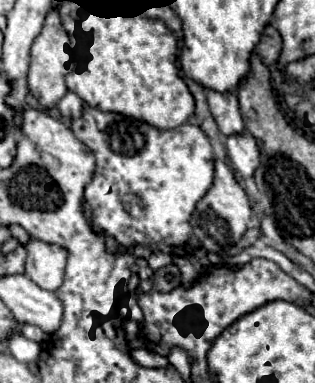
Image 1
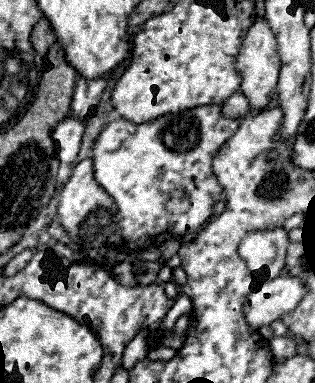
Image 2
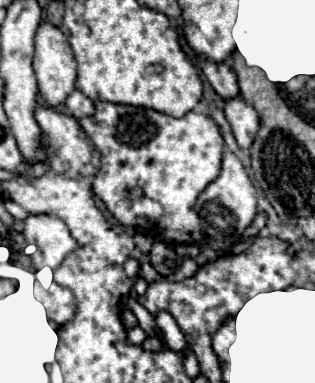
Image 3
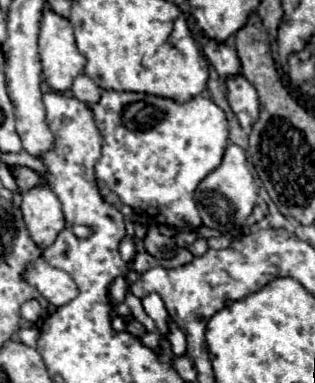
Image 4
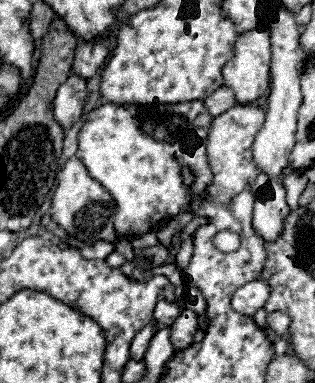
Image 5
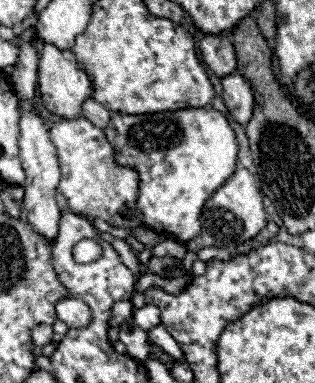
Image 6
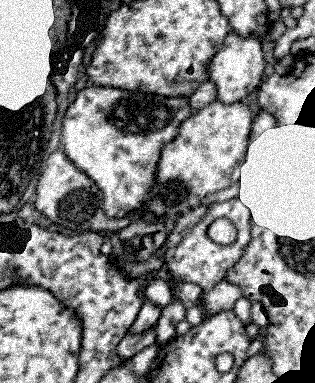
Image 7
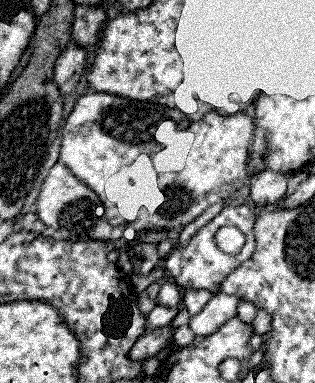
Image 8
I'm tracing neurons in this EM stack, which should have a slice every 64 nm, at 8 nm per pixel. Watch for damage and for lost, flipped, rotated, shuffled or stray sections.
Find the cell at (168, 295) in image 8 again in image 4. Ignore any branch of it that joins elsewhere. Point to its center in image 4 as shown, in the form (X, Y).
(154, 305)

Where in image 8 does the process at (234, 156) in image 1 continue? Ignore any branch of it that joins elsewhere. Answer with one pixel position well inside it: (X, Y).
(71, 63)

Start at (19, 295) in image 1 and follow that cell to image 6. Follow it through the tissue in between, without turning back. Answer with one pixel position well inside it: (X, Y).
(75, 314)

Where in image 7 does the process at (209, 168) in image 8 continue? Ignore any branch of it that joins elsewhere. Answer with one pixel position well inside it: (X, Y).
(207, 157)

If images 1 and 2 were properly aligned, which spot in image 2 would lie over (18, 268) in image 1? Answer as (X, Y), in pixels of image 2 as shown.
(292, 264)

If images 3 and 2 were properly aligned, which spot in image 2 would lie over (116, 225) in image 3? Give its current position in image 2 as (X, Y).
(196, 231)

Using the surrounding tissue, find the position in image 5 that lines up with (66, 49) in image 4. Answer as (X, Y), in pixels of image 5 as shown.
(243, 59)

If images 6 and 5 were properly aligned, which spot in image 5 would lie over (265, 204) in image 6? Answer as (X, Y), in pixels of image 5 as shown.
(49, 199)

